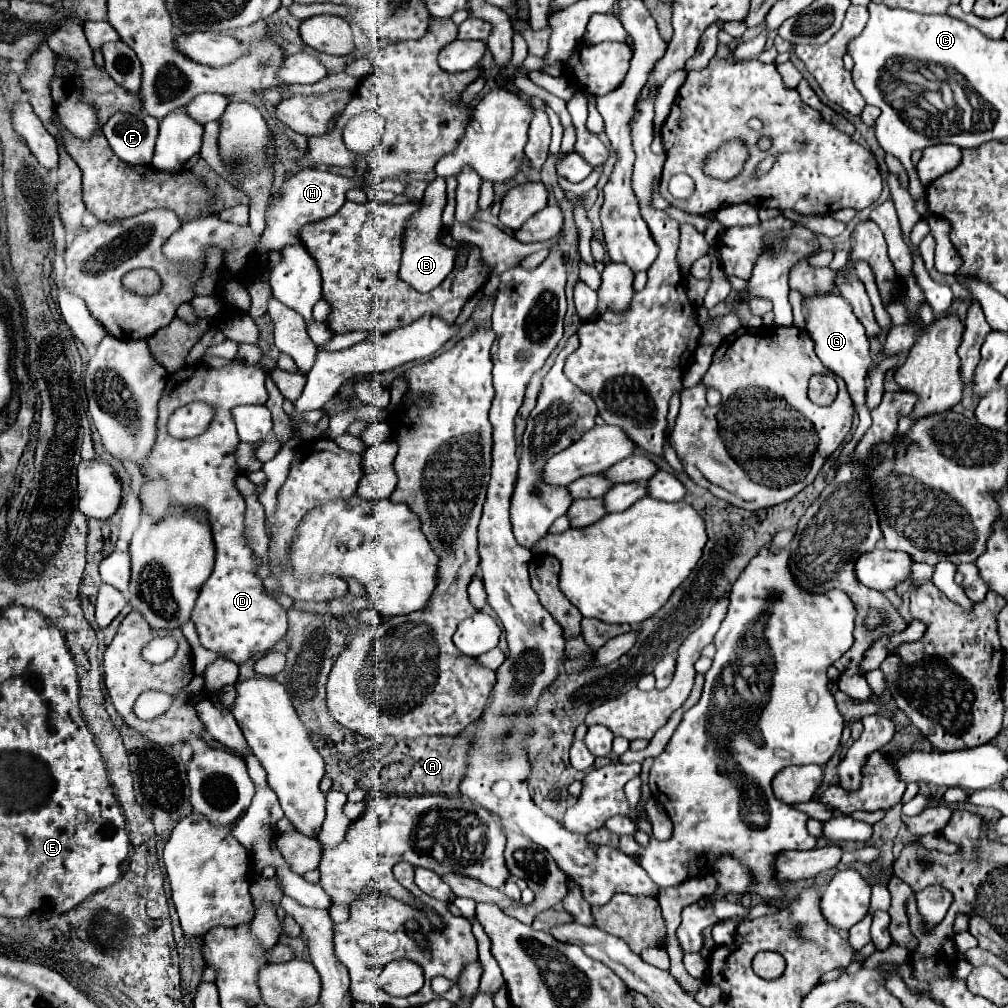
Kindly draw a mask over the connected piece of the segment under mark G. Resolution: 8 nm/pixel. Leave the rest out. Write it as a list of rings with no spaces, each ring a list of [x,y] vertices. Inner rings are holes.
[[[828,292],[826,296],[818,294],[818,296],[812,296],[812,298],[806,298],[804,308],[806,308],[806,322],[808,322],[806,332],[810,334],[810,338],[816,344],[818,358],[822,360],[822,364],[826,368],[830,368],[836,376],[840,376],[846,382],[848,392],[852,396],[852,402],[854,402],[854,406],[858,410],[858,416],[860,416],[860,424],[858,424],[852,440],[842,448],[840,464],[838,464],[838,466],[842,466],[872,424],[870,412],[864,406],[864,402],[866,402],[866,376],[868,376],[868,370],[872,368],[872,358],[870,358],[870,352],[868,352],[868,338],[864,334],[862,324],[854,316],[854,312],[850,308],[850,302],[844,296],[840,296],[838,292]]]

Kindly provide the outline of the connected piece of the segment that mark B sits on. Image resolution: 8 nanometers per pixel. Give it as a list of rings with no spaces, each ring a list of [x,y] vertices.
[[[436,178],[424,192],[420,210],[412,216],[410,226],[404,236],[404,256],[400,266],[400,278],[408,282],[418,292],[430,292],[442,284],[442,280],[454,268],[454,250],[438,242],[438,234],[442,230],[442,210],[446,206],[446,182],[444,178]]]

